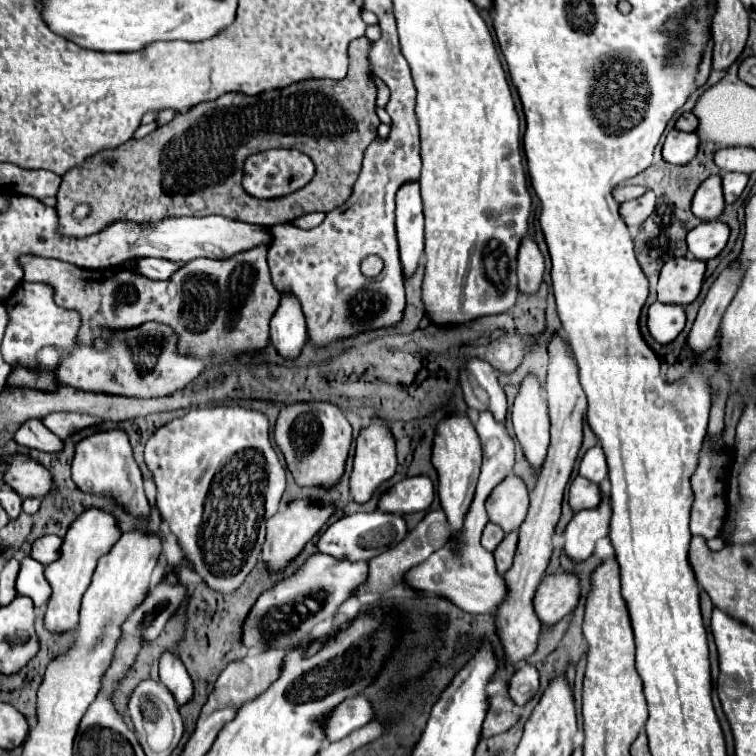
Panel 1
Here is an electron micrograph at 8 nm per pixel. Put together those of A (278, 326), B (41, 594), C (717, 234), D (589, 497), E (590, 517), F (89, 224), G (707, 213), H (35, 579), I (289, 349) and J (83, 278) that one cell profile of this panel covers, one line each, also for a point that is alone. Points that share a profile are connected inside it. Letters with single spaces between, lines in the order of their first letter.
A I
B H
C
D
E
F
G
J

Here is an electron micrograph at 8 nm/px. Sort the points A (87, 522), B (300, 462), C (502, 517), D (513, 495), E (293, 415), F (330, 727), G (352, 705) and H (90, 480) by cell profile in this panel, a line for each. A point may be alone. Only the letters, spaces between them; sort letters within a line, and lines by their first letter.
A
B E
C D
F G
H

